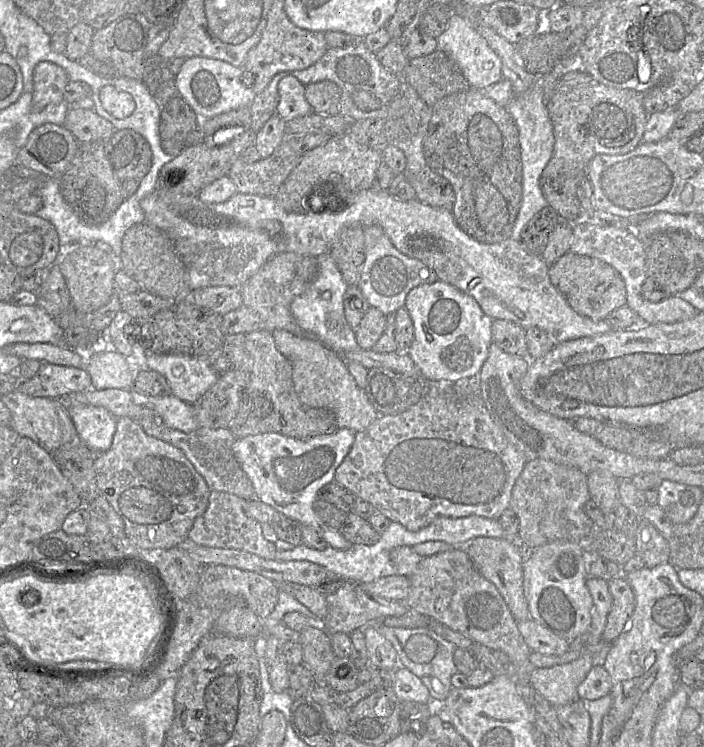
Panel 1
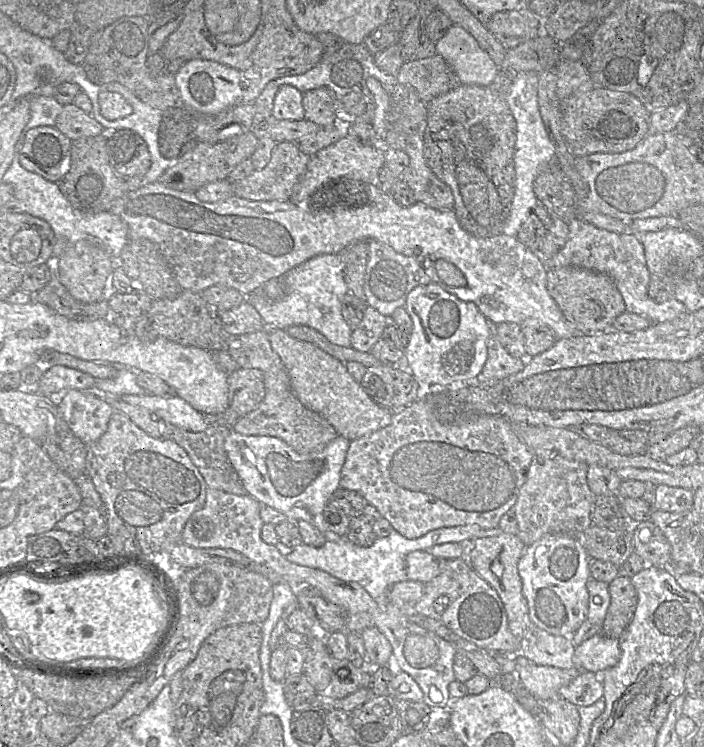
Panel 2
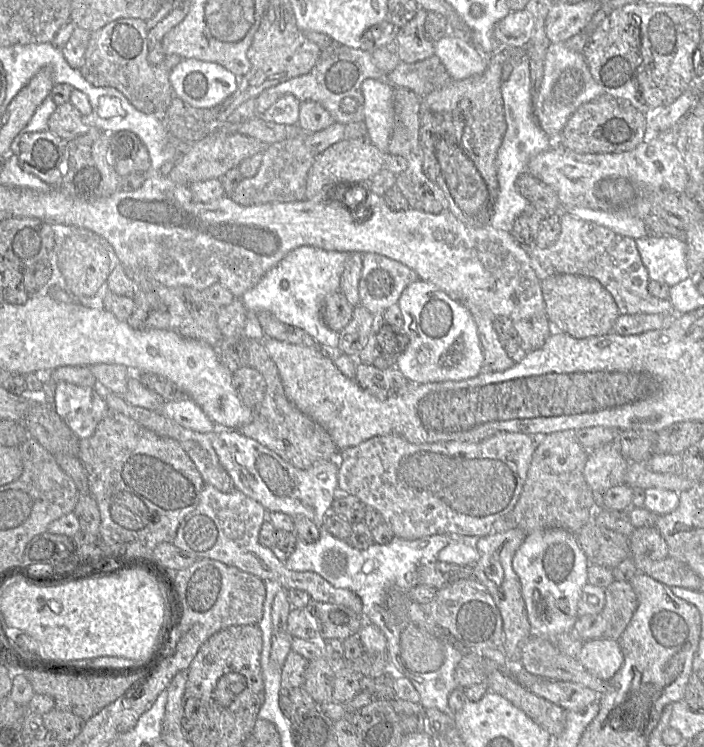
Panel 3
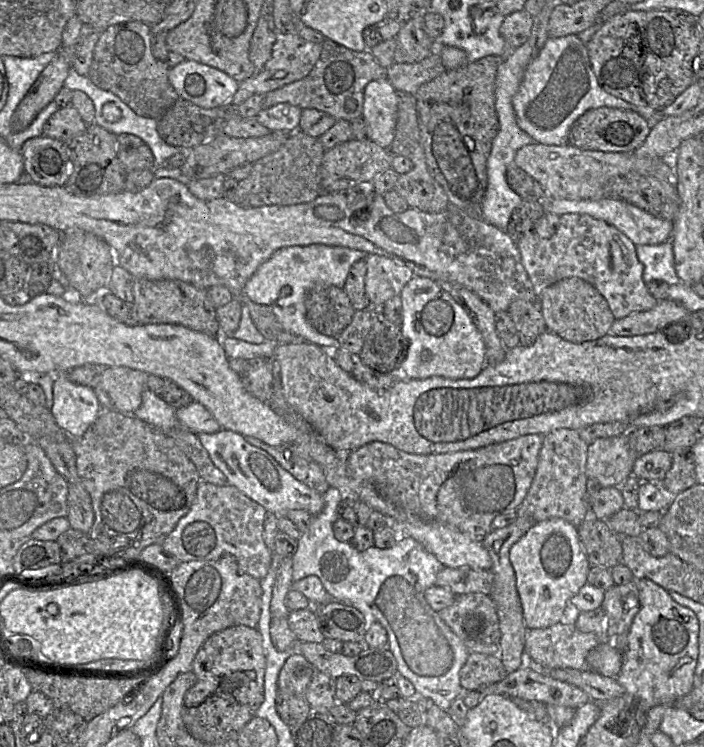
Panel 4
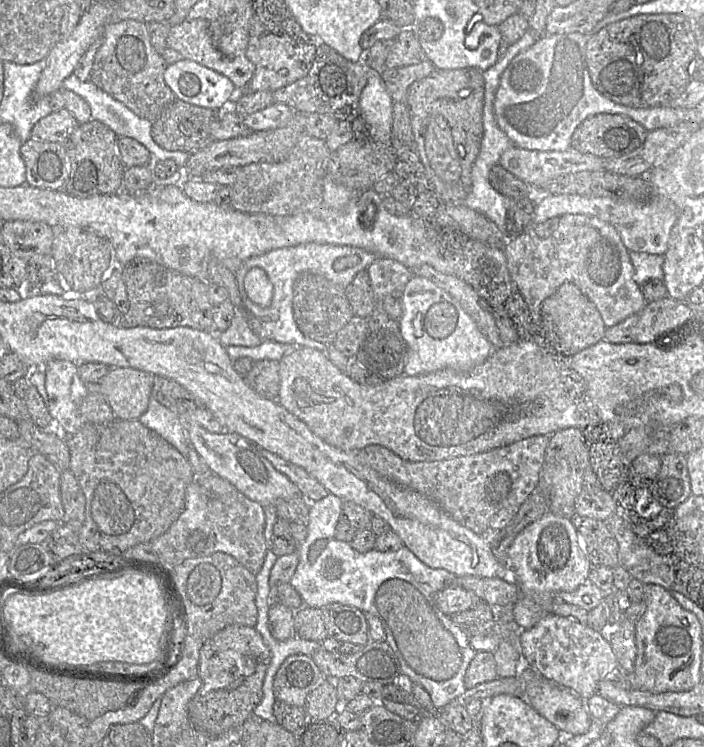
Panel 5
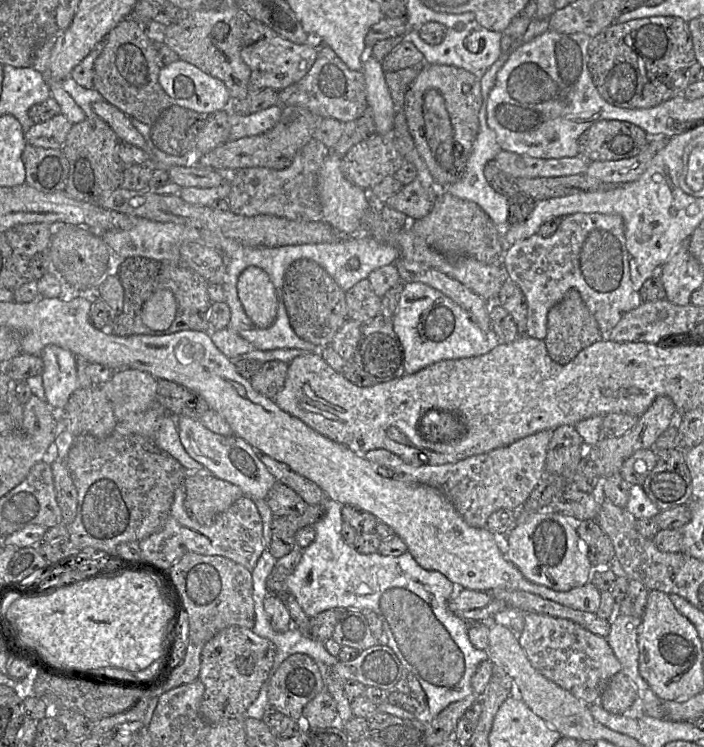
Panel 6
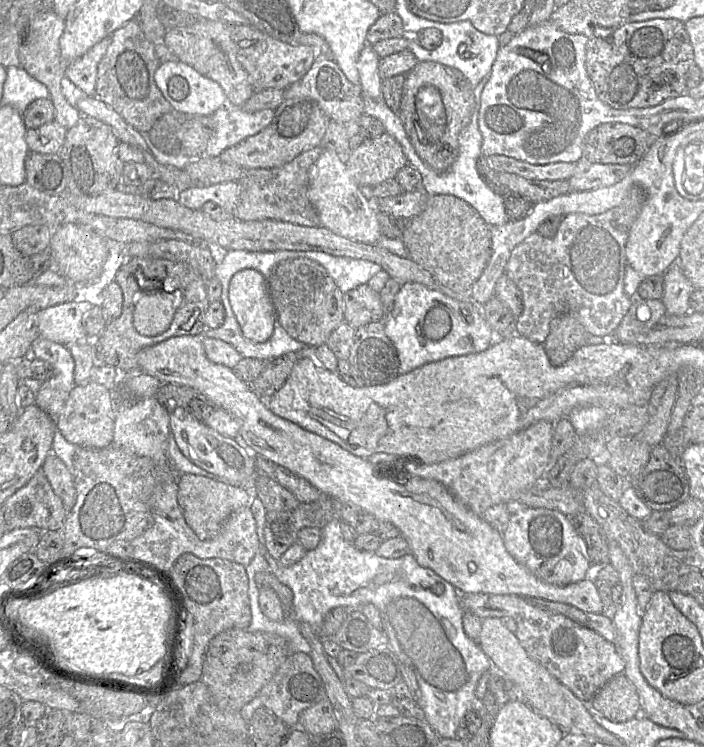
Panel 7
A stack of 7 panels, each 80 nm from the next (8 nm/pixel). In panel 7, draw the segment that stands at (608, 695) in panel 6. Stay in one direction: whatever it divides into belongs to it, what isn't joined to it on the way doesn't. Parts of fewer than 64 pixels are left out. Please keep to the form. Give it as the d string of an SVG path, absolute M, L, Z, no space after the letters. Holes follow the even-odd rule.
M624 673L611 678L593 697L588 707L590 711L615 723L628 721L641 714L636 688Z

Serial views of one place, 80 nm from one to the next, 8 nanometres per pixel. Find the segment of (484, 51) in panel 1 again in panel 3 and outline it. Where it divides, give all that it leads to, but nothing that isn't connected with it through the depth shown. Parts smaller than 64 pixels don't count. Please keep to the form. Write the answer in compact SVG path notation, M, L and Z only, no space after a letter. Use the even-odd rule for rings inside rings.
M452 33L435 43L435 54L454 80L481 74L487 66L487 57L469 40Z

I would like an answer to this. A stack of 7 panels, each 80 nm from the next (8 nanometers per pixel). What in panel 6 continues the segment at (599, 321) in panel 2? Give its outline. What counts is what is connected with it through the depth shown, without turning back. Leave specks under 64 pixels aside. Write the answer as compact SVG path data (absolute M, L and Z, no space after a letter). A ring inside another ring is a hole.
M570 289L548 313L547 334L544 341L550 358L560 365L569 363L581 350L603 337L605 336L601 333L594 316L576 289Z

